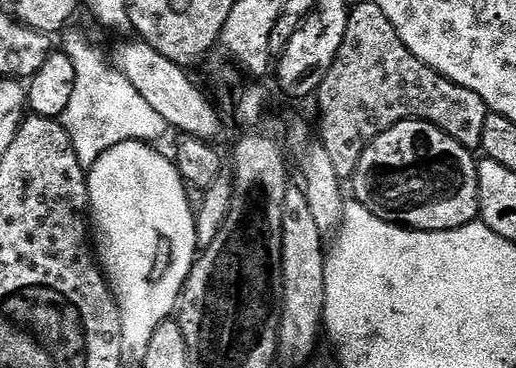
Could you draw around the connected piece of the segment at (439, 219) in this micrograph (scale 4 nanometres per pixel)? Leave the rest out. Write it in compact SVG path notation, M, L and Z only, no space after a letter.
M401 121L366 146L348 185L354 188L353 200L368 207L380 219L408 229L421 229L424 233L448 231L479 220L478 161L474 156L471 150L456 143L456 139L426 121Z

